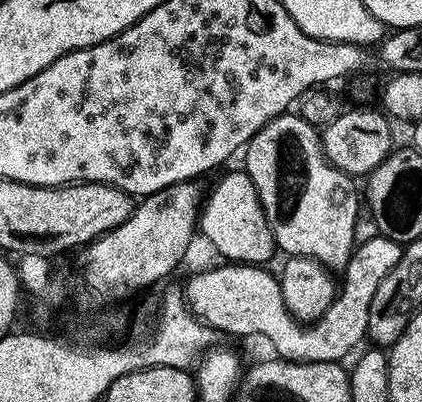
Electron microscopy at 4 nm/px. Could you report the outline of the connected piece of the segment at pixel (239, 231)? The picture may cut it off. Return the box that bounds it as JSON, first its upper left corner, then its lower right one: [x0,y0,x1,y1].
[199,169,275,265]

